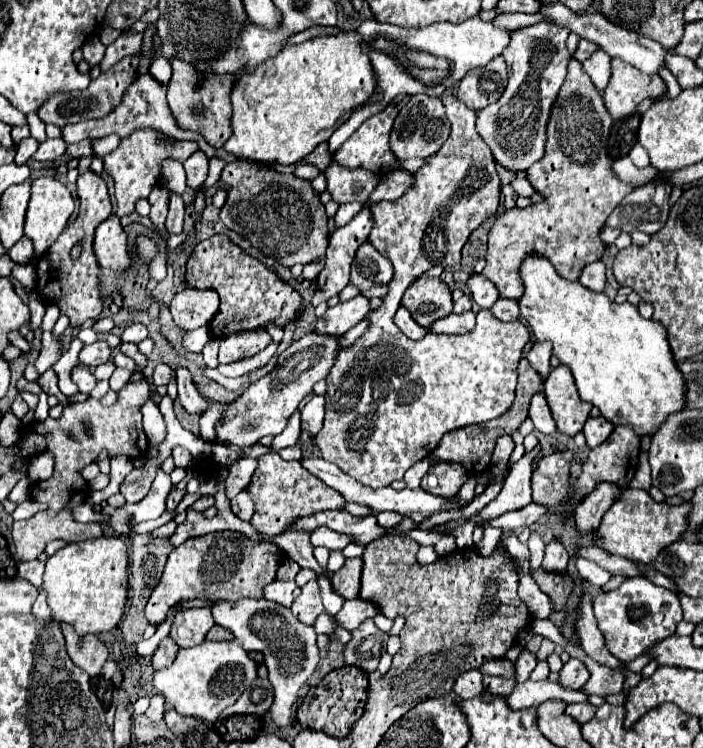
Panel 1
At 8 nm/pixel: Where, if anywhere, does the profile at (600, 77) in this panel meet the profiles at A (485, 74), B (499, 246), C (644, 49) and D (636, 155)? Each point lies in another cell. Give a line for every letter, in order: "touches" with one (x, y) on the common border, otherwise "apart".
A: apart
B: touches (587, 74)
C: touches (605, 51)
D: apart

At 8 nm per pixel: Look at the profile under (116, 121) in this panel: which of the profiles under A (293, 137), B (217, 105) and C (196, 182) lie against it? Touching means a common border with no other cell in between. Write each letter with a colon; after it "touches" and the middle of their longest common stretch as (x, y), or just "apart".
A: touches (230, 153)
B: touches (187, 129)
C: touches (204, 153)

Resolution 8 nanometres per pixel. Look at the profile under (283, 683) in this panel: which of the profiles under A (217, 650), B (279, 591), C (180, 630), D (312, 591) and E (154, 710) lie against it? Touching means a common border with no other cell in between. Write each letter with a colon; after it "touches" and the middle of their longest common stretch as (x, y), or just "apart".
A: touches (241, 645)
B: touches (275, 602)
C: touches (212, 616)
D: touches (298, 619)
E: apart

